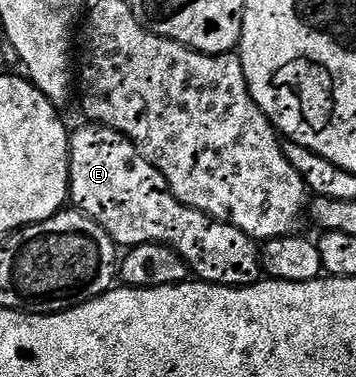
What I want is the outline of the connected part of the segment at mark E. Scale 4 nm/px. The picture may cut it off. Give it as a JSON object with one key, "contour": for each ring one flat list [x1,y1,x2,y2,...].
{"contour":[[90,121,84,122,84,124,84,127,79,127,76,131,74,128,69,135,71,148,69,149,69,183,67,190,74,210,83,212,84,215,88,215,97,225,101,225,101,229,105,229,108,237,120,248,130,249,137,245,145,245,146,243,164,243,167,247,173,248,174,251,186,261,190,274,194,276,196,280,205,283,215,283,218,287,251,287,254,283,260,282,260,280,264,278,265,272,261,262,261,247,256,240,251,239,244,231,237,229,233,225,216,223,214,219,209,218,205,213,201,213,197,209,193,209,189,205,177,201,177,197,169,189,165,177,161,177,159,170,153,165,149,165,149,161,142,159,142,157,139,156,138,149,121,133,117,133,112,127,100,127,98,123,92,123]]}

